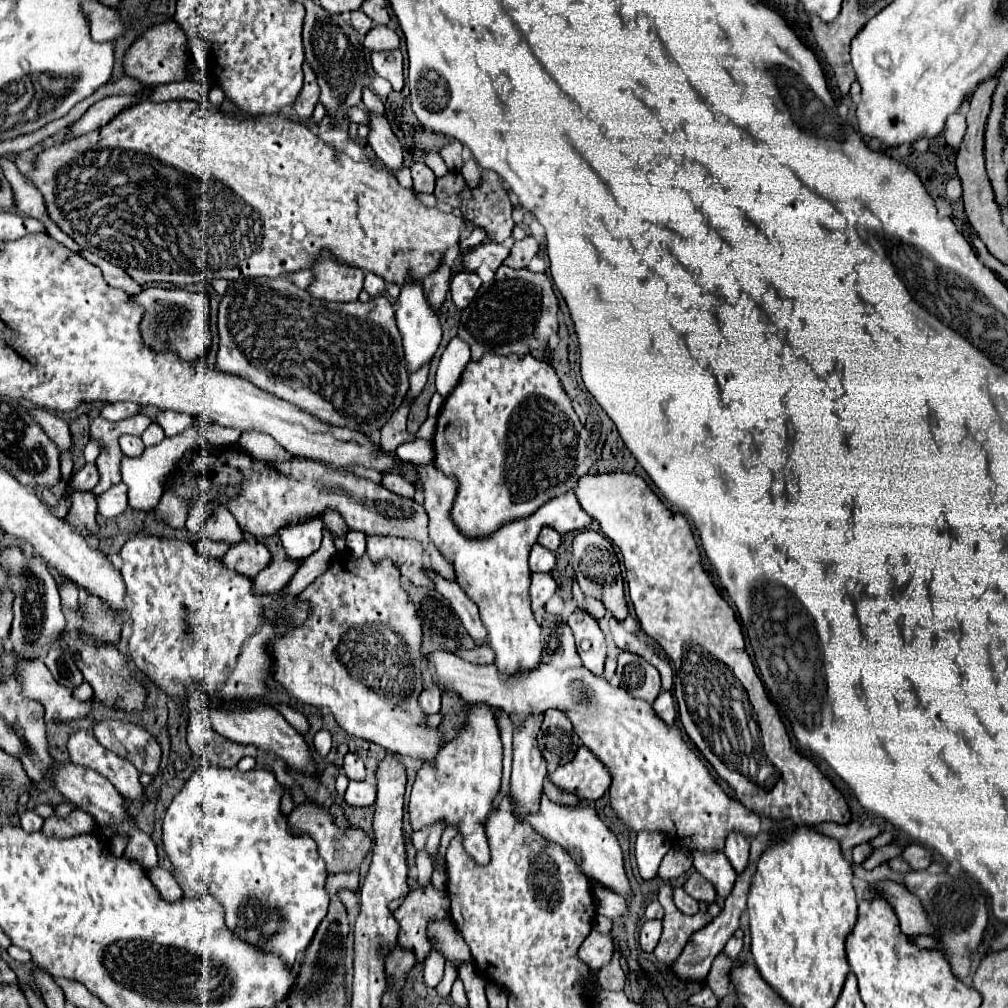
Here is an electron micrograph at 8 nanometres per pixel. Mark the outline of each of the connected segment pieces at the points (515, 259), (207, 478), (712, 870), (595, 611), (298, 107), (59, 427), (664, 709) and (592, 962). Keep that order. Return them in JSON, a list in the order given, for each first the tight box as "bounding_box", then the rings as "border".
[{"bounding_box":[503,236,539,268],"border":[[[525,236],[523,240],[515,240],[511,254],[503,264],[511,266],[511,268],[525,268],[537,252],[539,252],[537,240],[533,236]]]},{"bounding_box":[171,448,429,550],"border":[[[227,448],[219,452],[215,458],[207,458],[199,454],[191,464],[187,464],[181,472],[179,482],[171,488],[181,498],[193,498],[193,506],[189,510],[185,526],[191,532],[199,532],[207,512],[207,484],[219,486],[237,486],[241,484],[241,494],[235,500],[223,500],[215,496],[209,504],[223,502],[239,522],[243,532],[253,536],[271,536],[277,534],[285,522],[301,520],[311,514],[323,514],[327,508],[337,508],[345,518],[349,530],[359,530],[365,534],[377,536],[403,536],[419,540],[423,550],[429,546],[429,530],[427,530],[427,512],[425,506],[415,502],[413,498],[403,498],[389,492],[383,484],[375,484],[367,478],[353,476],[349,472],[335,472],[325,466],[313,462],[287,462],[287,464],[267,464],[257,462],[249,454],[229,452]]]},{"bounding_box":[693,854,737,898],"border":[[[693,854],[693,866],[703,874],[713,886],[719,898],[727,898],[733,890],[737,874],[725,854]]]},{"bounding_box":[571,580,607,620],"border":[[[573,580],[573,586],[571,586],[571,590],[573,590],[573,596],[575,596],[577,604],[581,606],[581,610],[589,610],[593,616],[597,616],[597,620],[601,620],[601,618],[607,614],[605,606],[603,606],[603,604],[601,604],[597,598],[585,596],[585,594],[581,592],[581,588],[579,588],[577,580]]]},{"bounding_box":[293,62,319,120],"border":[[[307,62],[303,64],[303,72],[305,72],[305,84],[303,84],[303,90],[297,98],[297,102],[293,104],[293,110],[297,112],[297,116],[301,120],[309,120],[315,110],[315,104],[319,100],[319,86],[317,86],[315,74]]]},{"bounding_box":[31,410,73,450],"border":[[[35,410],[31,414],[37,418],[37,422],[41,424],[41,428],[45,430],[45,434],[57,444],[59,450],[69,450],[73,446],[71,430],[69,430],[69,424],[65,420],[57,418],[55,414],[45,412],[45,410]]]},{"bounding_box":[653,690,677,724],"border":[[[663,690],[663,692],[657,696],[657,700],[653,702],[653,710],[657,710],[657,714],[661,714],[661,718],[663,718],[665,722],[673,724],[673,722],[675,722],[675,716],[677,716],[673,694]]]},{"bounding_box":[579,932,613,970],"border":[[[591,932],[581,948],[579,948],[579,958],[581,962],[585,962],[591,970],[599,970],[605,964],[611,962],[613,958],[613,938],[609,934],[599,934],[599,932]]]}]

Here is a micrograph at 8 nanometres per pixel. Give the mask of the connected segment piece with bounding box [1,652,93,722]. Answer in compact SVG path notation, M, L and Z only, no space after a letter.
M9 652L1 654L3 660L3 678L7 676L7 672L17 672L21 676L23 682L23 694L27 698L33 700L41 700L41 704L45 704L45 720L47 722L69 722L69 720L85 720L91 716L93 712L93 700L77 700L73 696L73 688L61 686L49 672L49 668L37 660L37 662L17 662L17 658L13 658Z

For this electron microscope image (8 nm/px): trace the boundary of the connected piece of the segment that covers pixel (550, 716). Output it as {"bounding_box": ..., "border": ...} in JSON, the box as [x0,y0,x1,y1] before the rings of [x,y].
{"bounding_box":[537,710,573,764],"border":[[[545,710],[537,736],[539,750],[549,764],[565,764],[573,758],[573,726],[561,710]]]}

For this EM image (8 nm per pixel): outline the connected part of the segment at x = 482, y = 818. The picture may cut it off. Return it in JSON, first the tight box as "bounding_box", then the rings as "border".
{"bounding_box":[409,702,503,866],"border":[[[475,702],[467,710],[465,722],[459,726],[457,736],[445,742],[431,762],[425,762],[415,776],[409,822],[413,830],[421,830],[433,824],[445,824],[445,828],[457,828],[465,852],[481,866],[491,860],[485,824],[495,810],[493,800],[501,790],[501,758],[503,744],[493,710],[485,702]]]}

